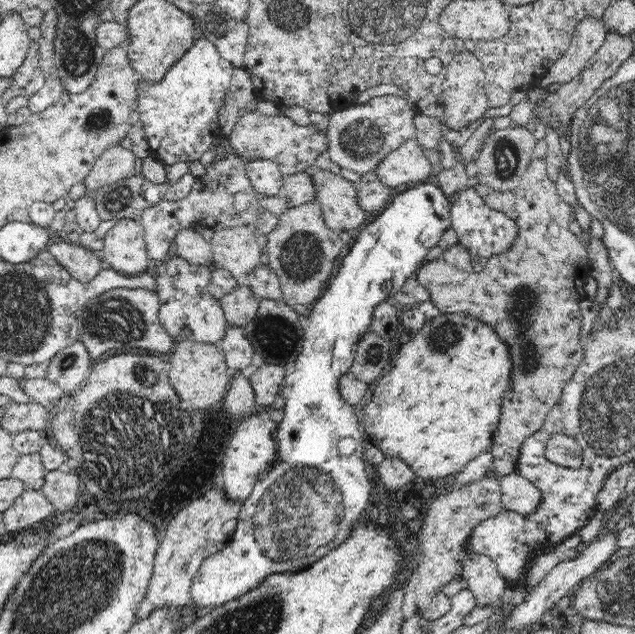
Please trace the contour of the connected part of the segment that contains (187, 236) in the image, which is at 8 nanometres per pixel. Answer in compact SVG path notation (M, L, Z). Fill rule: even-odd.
M182 229L176 235L173 253L193 266L212 266L211 244L195 229Z

